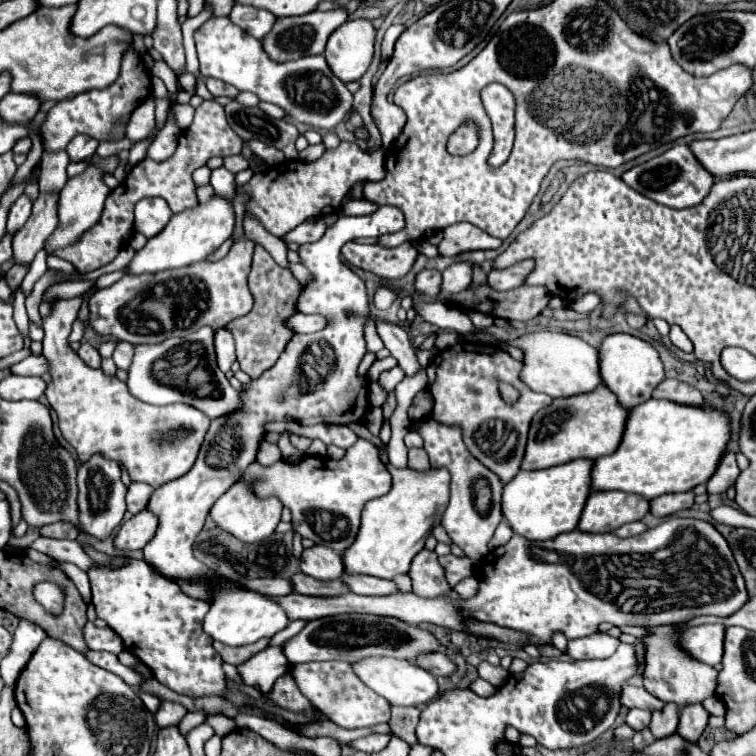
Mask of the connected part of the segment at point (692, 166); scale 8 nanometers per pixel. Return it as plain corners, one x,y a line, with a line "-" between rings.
676,144
668,152
640,166
630,168
628,172
622,174
622,180
636,192
652,198
658,204
670,206
670,208
690,208
690,206
700,204
708,196
714,184
714,176
696,160
696,156
686,144

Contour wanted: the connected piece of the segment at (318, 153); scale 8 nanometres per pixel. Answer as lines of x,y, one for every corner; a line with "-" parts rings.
322,142
316,145
309,145
299,153
299,159
305,162
315,161
322,156
325,150
326,148

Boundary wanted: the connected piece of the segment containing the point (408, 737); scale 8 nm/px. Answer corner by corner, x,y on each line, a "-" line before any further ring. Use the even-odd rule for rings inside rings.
392,706
392,718
388,722
392,736
406,740
408,744
418,743
415,729
421,711
415,707

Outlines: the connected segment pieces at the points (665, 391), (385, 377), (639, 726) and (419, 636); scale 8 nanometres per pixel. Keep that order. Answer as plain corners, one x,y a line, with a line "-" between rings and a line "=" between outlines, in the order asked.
666,378
666,380
662,380
662,384
658,384
658,388
654,390
654,398
668,398
672,402
690,404
690,406
704,404
702,394
694,386
680,382
680,380
672,380
672,378
=
394,366
392,370
384,370
384,372
380,374
380,384
382,384
388,392
392,392
402,378
404,378
402,368
396,368
396,366
=
630,708
630,710
628,710
628,716
626,716
626,724
640,732
640,730
644,730
644,728
650,724
650,718
652,718
652,712
650,712
650,710
=
338,614
318,620
310,620
294,638
282,644
282,652
290,664
312,662
312,660
342,660
354,664
366,656
392,656
410,660
418,652
434,652
442,646
428,630
422,630
414,624
402,624
402,620
384,620
382,616
366,614

